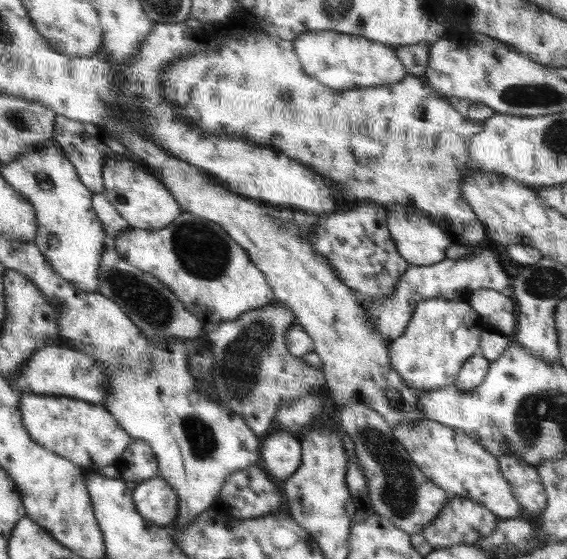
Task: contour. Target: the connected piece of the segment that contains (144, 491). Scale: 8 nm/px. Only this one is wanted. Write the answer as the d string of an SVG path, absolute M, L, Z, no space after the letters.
M164 477L137 483L133 491L136 511L161 527L170 526L178 516L179 497Z

